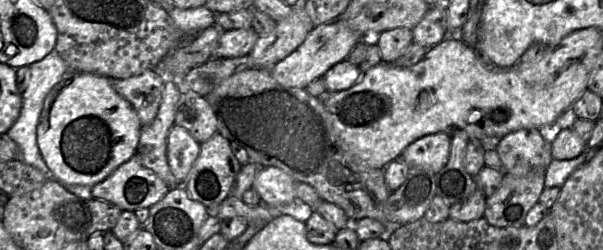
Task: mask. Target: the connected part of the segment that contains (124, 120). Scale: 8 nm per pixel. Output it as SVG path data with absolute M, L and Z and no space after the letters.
M67 68L63 78L44 99L36 141L56 181L91 188L136 154L140 135L141 123L136 112L117 93L110 78Z

